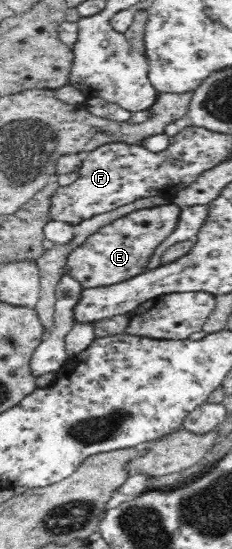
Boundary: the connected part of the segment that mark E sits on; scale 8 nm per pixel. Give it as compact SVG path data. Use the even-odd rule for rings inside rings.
M169 202L154 208L138 209L103 225L68 255L68 271L87 289L118 284L143 273L158 245L175 231L181 210L177 204Z

